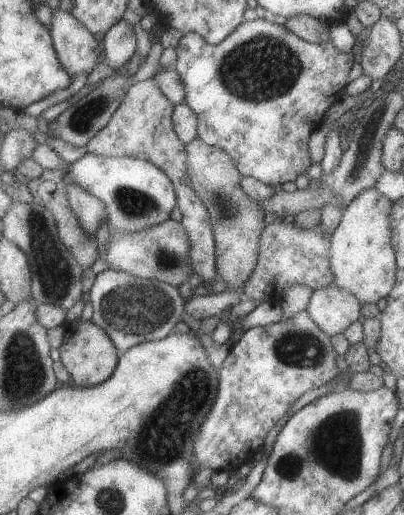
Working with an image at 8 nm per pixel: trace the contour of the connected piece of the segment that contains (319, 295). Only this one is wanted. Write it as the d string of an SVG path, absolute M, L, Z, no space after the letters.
M332 284L313 291L307 311L331 337L343 333L361 314L361 302L348 289Z

